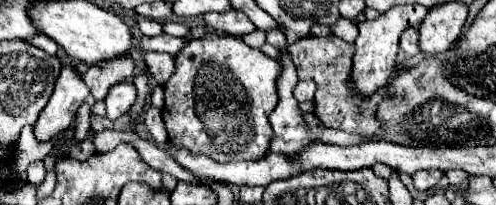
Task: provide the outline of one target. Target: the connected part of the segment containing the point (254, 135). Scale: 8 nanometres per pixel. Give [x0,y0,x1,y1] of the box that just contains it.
[162,33,280,163]

